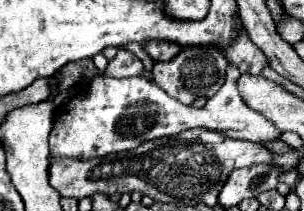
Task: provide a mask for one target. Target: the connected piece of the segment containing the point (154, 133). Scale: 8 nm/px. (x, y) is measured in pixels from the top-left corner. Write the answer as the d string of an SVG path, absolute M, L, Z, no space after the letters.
M229 66L227 80L221 86L221 90L207 100L205 108L185 106L179 100L167 96L157 84L149 82L143 76L135 78L109 78L99 76L93 78L85 88L81 88L67 104L57 108L55 114L55 128L49 136L49 148L51 156L69 156L79 160L89 160L95 156L107 156L123 150L137 148L139 144L163 138L163 136L175 136L189 128L207 128L223 132L229 138L241 138L251 142L275 142L283 132L271 124L263 114L247 108L247 104L241 100L239 90L235 88L239 80L239 72L235 66Z

